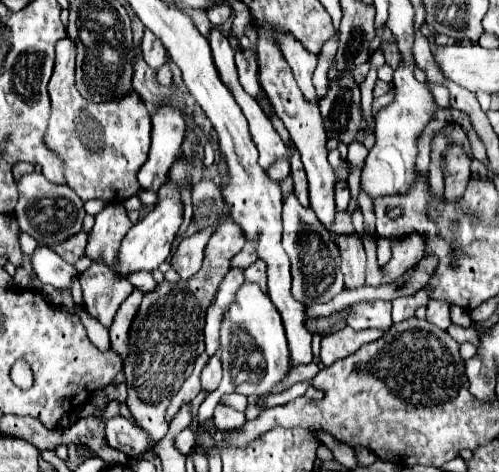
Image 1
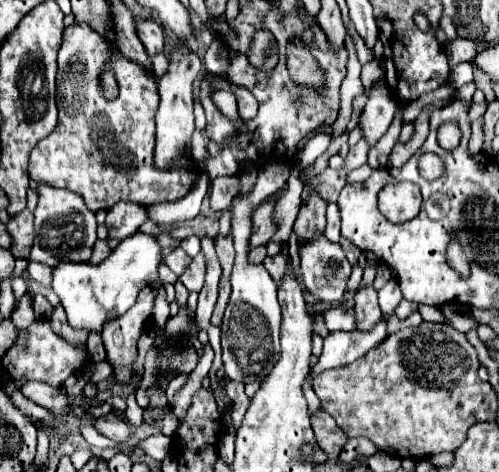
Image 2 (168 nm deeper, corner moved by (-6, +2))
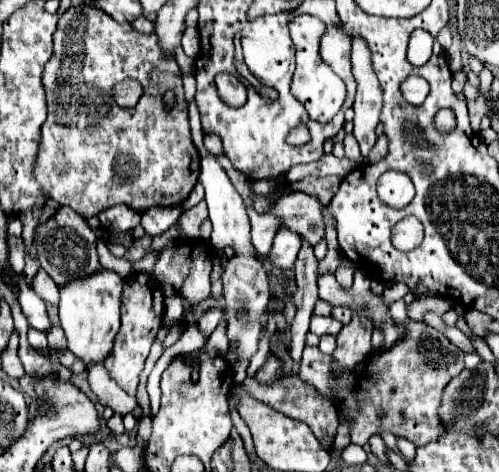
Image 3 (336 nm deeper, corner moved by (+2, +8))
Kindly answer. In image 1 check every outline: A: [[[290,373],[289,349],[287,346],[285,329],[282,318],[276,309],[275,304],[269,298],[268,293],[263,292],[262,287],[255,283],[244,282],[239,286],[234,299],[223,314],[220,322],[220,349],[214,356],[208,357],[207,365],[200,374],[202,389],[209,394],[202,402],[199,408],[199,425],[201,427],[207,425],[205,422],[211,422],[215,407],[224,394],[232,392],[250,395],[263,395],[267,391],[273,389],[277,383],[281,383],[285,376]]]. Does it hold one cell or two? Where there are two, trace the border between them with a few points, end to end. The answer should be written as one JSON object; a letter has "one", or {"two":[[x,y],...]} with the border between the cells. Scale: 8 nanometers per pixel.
{"A":{"two":[[218,353],[222,375],[216,388],[209,393]]}}

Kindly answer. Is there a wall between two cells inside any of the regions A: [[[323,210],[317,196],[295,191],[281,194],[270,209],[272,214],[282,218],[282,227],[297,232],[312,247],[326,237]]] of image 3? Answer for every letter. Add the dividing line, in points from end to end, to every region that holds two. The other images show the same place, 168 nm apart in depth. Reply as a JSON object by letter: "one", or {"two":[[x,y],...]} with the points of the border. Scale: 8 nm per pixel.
{"A":"one"}

